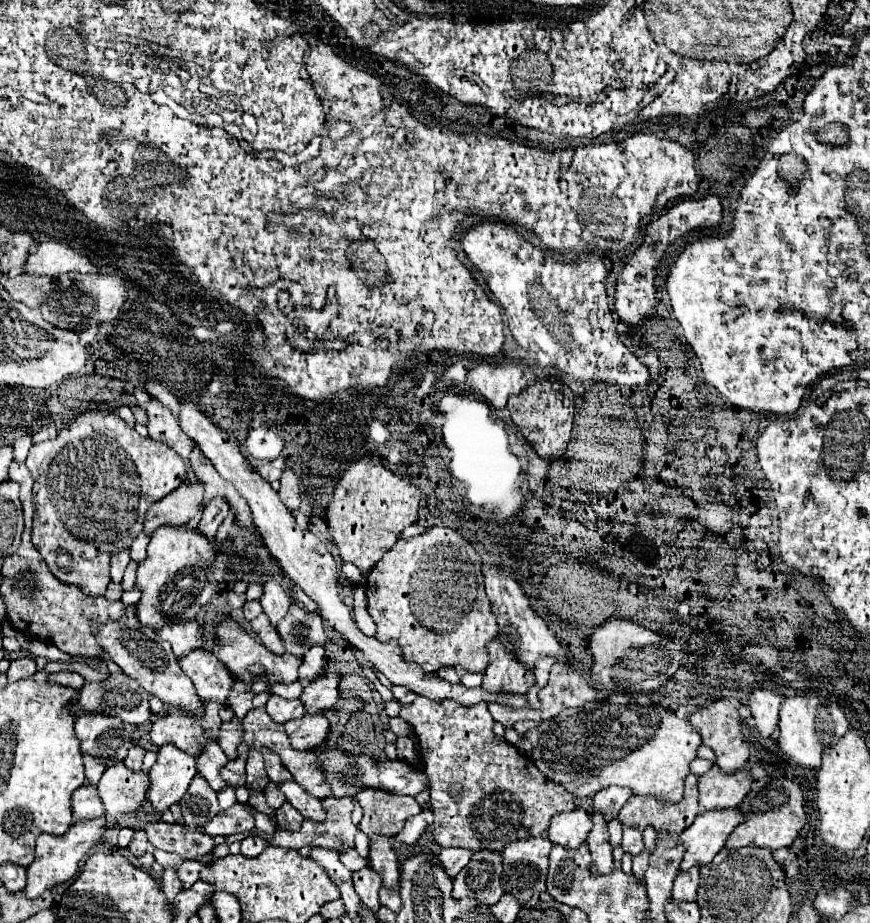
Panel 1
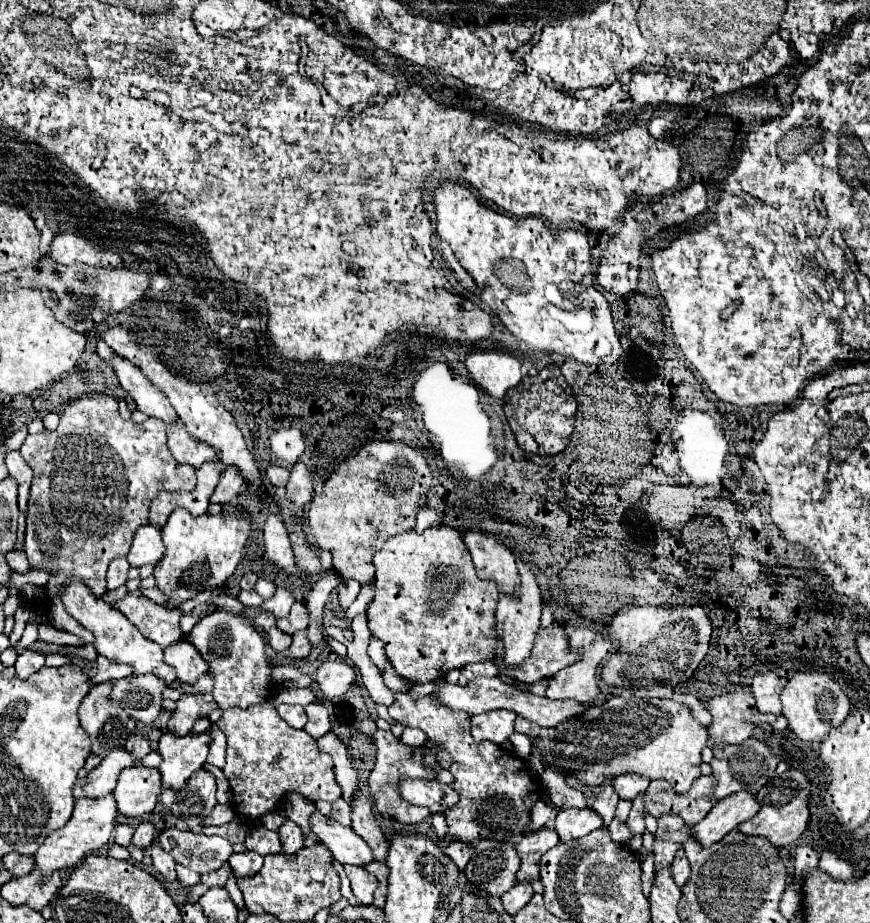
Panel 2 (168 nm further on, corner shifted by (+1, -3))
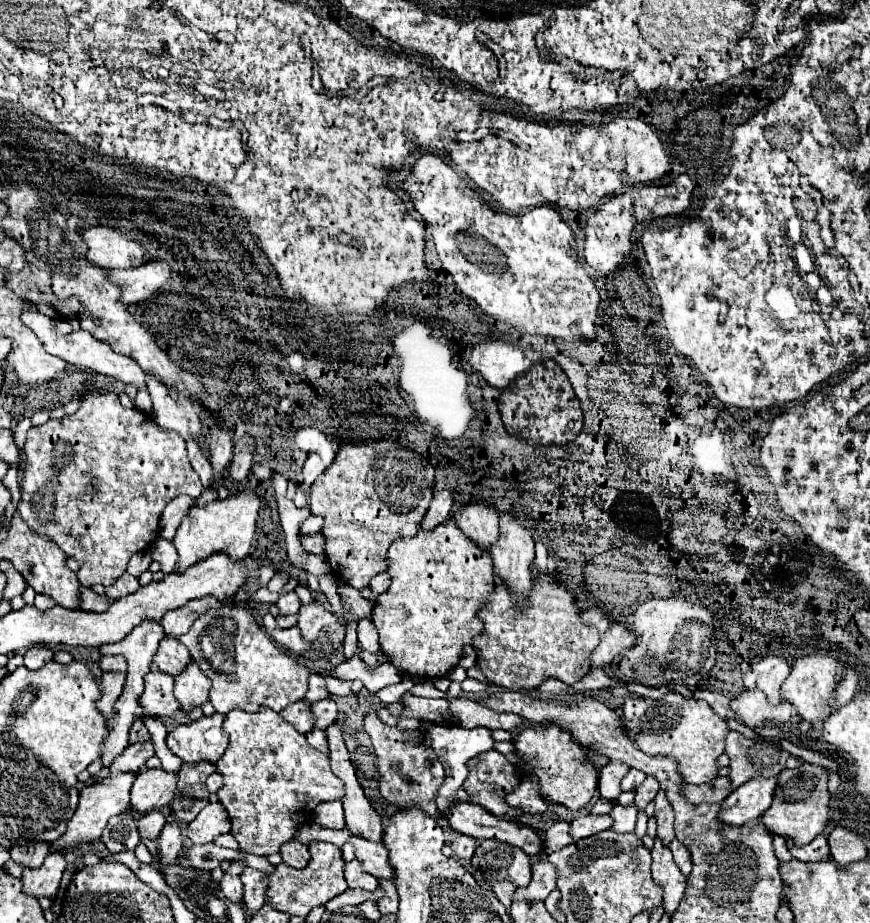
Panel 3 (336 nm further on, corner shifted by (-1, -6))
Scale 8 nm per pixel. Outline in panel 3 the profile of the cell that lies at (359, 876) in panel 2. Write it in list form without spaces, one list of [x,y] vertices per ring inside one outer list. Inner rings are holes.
[[[352,860],[344,866],[344,876],[346,876],[348,888],[362,888],[362,890],[370,890],[370,892],[378,888],[378,880],[374,876],[370,876],[368,872],[364,872],[356,860]]]

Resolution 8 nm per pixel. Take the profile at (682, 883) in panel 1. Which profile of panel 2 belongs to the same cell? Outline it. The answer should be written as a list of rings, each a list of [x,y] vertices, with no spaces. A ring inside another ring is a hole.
[[[678,849],[676,857],[672,861],[672,873],[674,873],[674,881],[678,887],[682,887],[690,877],[690,863],[688,863],[686,853],[682,849]]]

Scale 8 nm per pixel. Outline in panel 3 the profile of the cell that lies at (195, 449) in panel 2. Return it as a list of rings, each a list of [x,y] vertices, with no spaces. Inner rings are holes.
[[[148,376],[148,392],[154,404],[154,420],[162,430],[176,432],[184,440],[202,440],[202,424],[192,404],[174,402],[166,392],[166,386],[158,384],[152,376]]]

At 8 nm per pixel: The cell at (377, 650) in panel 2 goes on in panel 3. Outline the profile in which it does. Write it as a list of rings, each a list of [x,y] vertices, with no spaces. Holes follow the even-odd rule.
[[[370,618],[358,622],[358,640],[360,640],[362,648],[366,648],[368,652],[378,652],[380,650],[378,648],[378,632],[376,632]]]

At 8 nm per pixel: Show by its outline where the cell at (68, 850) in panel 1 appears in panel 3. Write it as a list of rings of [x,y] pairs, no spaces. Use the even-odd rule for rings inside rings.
[[[124,774],[124,776],[116,776],[114,780],[102,782],[100,786],[86,786],[86,788],[80,792],[78,808],[76,808],[74,816],[70,818],[66,832],[64,832],[56,842],[52,842],[52,852],[60,852],[60,850],[64,850],[64,848],[78,846],[78,844],[94,844],[94,842],[98,842],[98,840],[102,838],[104,828],[108,826],[108,820],[110,820],[112,816],[122,814],[122,812],[128,810],[128,806],[130,806],[130,788],[132,788],[132,782],[134,782],[134,774]]]

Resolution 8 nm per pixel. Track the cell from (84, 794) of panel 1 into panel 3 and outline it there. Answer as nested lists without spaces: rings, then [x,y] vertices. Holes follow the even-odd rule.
[[[148,740],[146,744],[128,746],[120,756],[116,756],[112,760],[112,766],[108,768],[108,776],[106,778],[116,778],[116,776],[126,774],[126,772],[140,772],[144,768],[144,762],[150,756],[154,756],[152,740]]]

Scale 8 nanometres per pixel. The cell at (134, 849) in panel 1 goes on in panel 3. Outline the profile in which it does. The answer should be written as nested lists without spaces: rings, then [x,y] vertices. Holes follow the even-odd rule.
[[[148,812],[138,820],[138,832],[144,840],[156,840],[160,836],[160,830],[164,828],[166,818],[162,812]]]

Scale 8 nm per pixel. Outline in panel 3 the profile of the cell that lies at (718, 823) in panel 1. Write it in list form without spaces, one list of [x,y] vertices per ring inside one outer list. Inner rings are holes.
[[[752,778],[742,784],[722,802],[718,812],[720,822],[728,826],[742,826],[748,820],[758,820],[766,808],[770,808],[776,778]]]

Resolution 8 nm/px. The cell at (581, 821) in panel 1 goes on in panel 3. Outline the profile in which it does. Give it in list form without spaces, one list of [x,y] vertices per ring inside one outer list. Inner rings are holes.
[[[580,816],[576,820],[570,822],[570,836],[572,840],[580,840],[580,838],[588,838],[592,834],[598,834],[602,830],[608,830],[612,826],[612,818],[610,816]]]

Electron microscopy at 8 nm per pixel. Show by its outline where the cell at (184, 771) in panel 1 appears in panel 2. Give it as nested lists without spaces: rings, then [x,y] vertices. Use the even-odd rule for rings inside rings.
[[[210,731],[204,733],[188,733],[184,737],[176,737],[174,733],[164,733],[160,737],[160,773],[162,787],[172,787],[174,791],[184,789],[190,775],[204,767],[206,755],[210,749],[212,737]]]

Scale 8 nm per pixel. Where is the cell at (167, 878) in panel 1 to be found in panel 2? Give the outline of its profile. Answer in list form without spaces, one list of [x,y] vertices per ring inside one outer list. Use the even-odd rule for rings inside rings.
[[[158,841],[152,843],[152,847],[150,847],[150,855],[152,855],[152,865],[154,865],[154,869],[156,869],[160,875],[164,875],[166,879],[176,881],[176,871],[174,871],[176,861],[172,859],[172,855],[168,855],[168,853],[160,847]]]

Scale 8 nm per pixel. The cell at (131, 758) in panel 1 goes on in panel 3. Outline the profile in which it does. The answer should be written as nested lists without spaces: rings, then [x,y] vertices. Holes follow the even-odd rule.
[[[136,720],[130,728],[130,744],[136,744],[136,742],[146,742],[150,740],[150,734],[148,734],[148,728],[144,726],[142,720]]]

